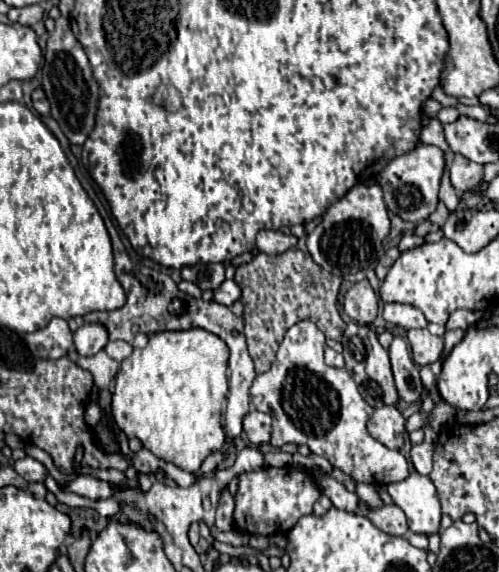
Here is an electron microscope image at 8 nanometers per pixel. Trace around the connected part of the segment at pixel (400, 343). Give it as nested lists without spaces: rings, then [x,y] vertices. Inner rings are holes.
[[[394,336],[388,354],[390,354],[394,382],[396,382],[396,390],[398,390],[400,400],[406,404],[416,402],[422,394],[422,382],[420,382],[418,366],[410,358],[408,344],[400,336]]]

